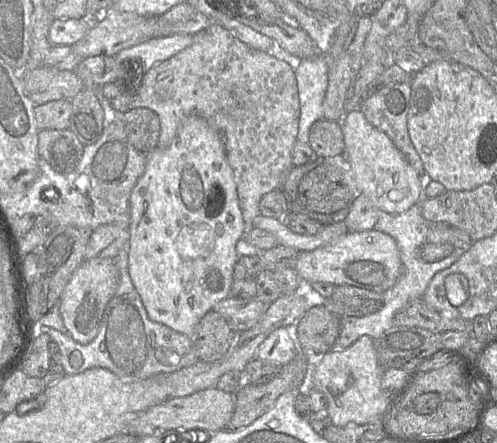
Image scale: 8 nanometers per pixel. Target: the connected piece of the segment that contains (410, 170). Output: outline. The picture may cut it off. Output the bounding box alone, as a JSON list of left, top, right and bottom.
[341,109,423,214]

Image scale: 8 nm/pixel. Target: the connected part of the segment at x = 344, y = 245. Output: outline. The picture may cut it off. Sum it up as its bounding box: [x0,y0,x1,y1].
[293,229,402,293]

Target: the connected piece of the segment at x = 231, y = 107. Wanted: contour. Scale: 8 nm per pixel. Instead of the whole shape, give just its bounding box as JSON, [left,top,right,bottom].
[100,24,300,228]

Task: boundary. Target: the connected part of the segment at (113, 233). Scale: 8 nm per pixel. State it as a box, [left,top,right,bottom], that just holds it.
[84,224,130,260]

